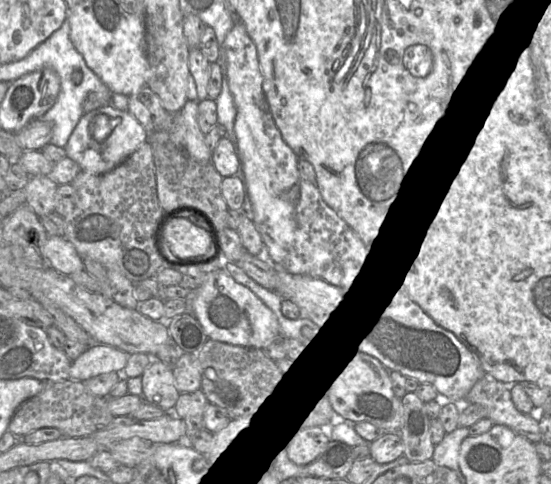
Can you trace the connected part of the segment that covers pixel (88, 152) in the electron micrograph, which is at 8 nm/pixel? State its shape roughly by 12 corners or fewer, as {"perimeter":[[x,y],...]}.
{"perimeter":[[128,111],[84,114],[64,149],[82,172],[113,170],[147,142]]}

